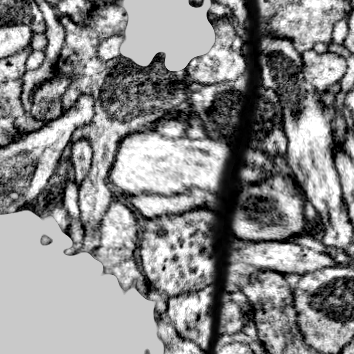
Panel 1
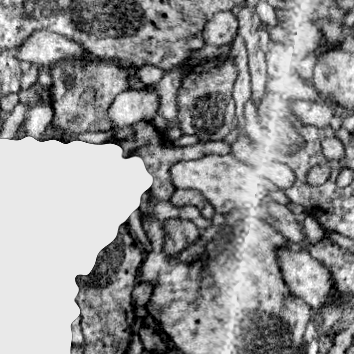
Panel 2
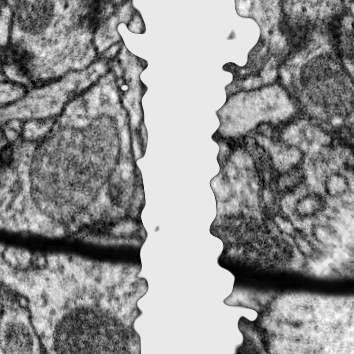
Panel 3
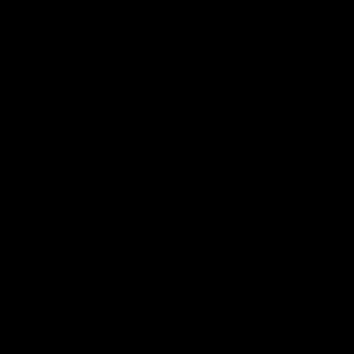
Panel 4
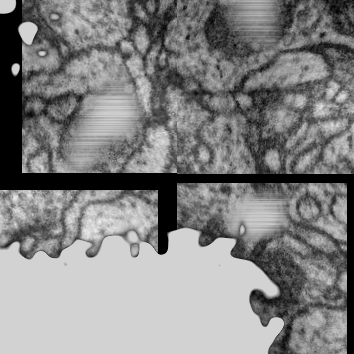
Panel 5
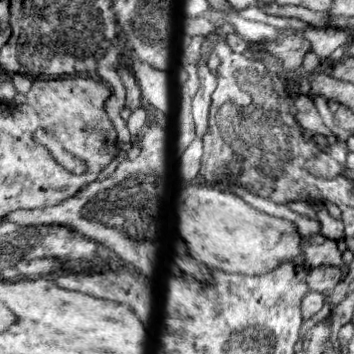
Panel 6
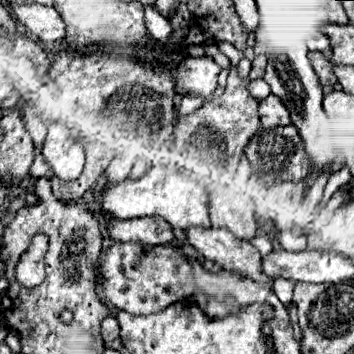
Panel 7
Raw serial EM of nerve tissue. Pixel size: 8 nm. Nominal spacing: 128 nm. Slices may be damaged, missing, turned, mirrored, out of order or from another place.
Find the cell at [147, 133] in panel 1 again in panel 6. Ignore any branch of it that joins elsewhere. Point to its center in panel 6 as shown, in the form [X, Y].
[222, 233]

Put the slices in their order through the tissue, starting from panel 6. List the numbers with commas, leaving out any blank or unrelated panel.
6, 3, 5, 2, 7, 1

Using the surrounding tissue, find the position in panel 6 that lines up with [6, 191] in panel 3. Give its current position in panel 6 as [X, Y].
[331, 168]

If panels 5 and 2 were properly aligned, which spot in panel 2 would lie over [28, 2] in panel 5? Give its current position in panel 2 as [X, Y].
[346, 15]

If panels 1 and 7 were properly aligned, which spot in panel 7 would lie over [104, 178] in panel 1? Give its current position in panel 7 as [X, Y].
[69, 207]

